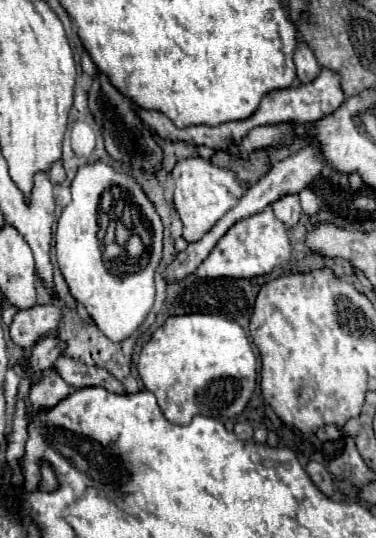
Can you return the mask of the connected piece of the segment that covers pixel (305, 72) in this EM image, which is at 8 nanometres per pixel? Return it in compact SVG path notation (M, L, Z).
M298 42L296 44L296 52L294 52L294 66L296 66L296 74L300 82L310 82L312 78L316 78L320 66L316 62L314 52L310 50L310 46L306 42Z

